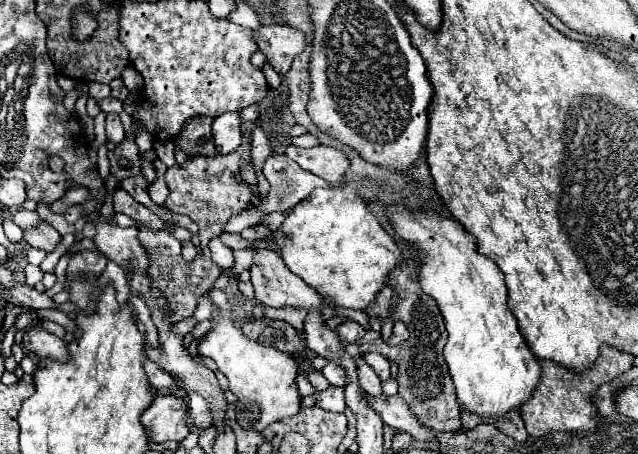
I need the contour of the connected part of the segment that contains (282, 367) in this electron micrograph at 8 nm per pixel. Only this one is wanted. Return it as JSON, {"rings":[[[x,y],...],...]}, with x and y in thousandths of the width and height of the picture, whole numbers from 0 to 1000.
{"rings":[[[329,641],[329,650],[332,667],[342,672],[348,689],[342,698],[342,711],[313,756],[310,778],[313,786],[329,786],[342,804],[342,817],[357,835],[357,852],[370,870],[370,927],[376,932],[376,941],[414,949],[414,941],[420,941],[423,932],[464,914],[470,905],[470,866],[464,852],[467,804],[461,786],[436,773],[433,764],[414,764],[382,742],[367,707],[357,703],[361,667],[354,659],[354,645]]]}

